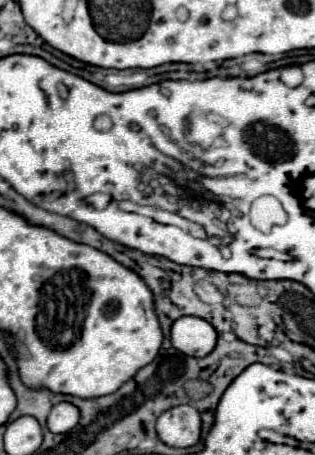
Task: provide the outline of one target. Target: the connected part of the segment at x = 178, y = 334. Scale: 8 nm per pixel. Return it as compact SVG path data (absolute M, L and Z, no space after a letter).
M182 316L172 324L172 346L186 356L208 356L218 340L214 326L196 316Z

